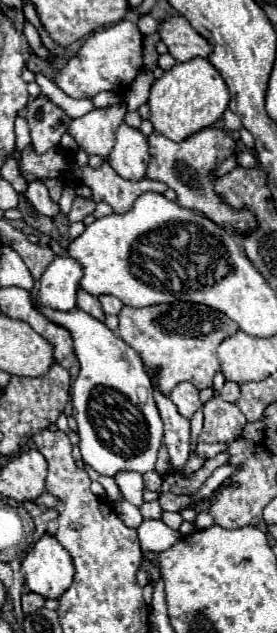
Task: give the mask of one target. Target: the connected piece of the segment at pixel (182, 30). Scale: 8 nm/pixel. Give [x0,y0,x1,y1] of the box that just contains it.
[158,16,212,62]

